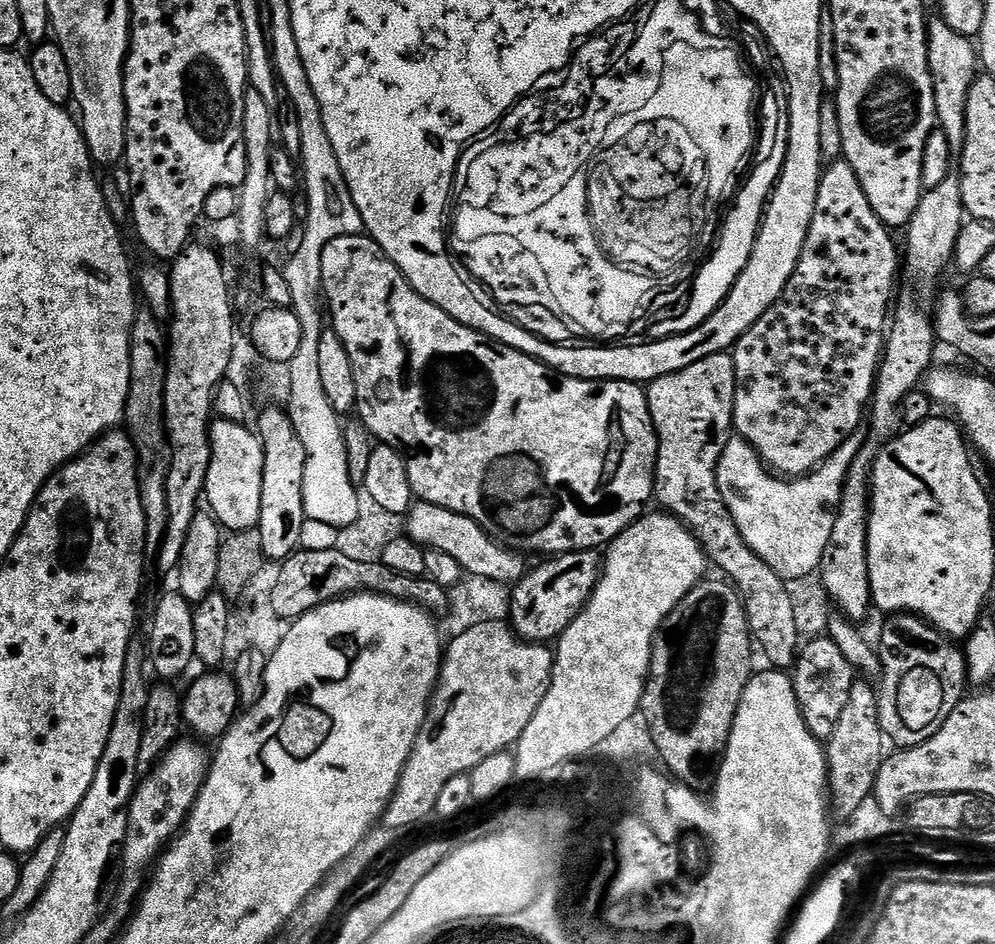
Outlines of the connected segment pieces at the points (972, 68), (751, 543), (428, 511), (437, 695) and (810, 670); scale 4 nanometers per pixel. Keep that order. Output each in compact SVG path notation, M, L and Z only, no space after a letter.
M942 19L928 24L929 70L933 78L934 101L937 106L936 122L944 132L953 153L964 151L966 138L966 98L970 86L978 78L978 52L973 41L962 34L954 34Z
M732 438L725 446L724 453L721 454L716 468L717 488L721 491L729 512L733 516L746 546L758 558L766 560L785 582L812 574L814 561L819 562L830 542L830 534L834 530L836 514L840 507L840 496L844 493L844 485L848 483L850 471L849 465L840 464L840 460L849 459L849 450L848 444L838 446L838 450L834 450L834 454L830 454L820 467L813 468L811 472L799 478L781 478L779 475L773 474L761 460L759 454L746 441L739 438Z
M423 502L413 503L406 517L406 536L425 549L436 549L452 555L469 577L481 576L512 586L526 571L523 558L518 553L503 548L499 544L501 541L495 535L489 534L483 526L474 522L469 516L451 512L442 506Z
M504 620L484 621L480 625L470 626L462 634L451 637L442 652L440 678L436 685L436 690L432 693L432 698L428 702L428 713L424 718L424 724L420 728L420 733L412 747L412 753L402 770L396 792L393 794L391 800L388 801L388 809L384 811L382 824L385 824L388 828L408 828L411 824L422 823L427 816L431 817L433 815L435 803L438 802L438 796L442 791L442 786L445 786L446 782L449 782L455 776L471 773L473 768L477 768L486 758L490 758L490 754L498 754L499 752L511 749L516 741L519 740L522 730L526 728L530 722L530 718L538 710L542 698L548 692L548 687L552 681L553 663L554 652L547 643L521 640Z
M824 636L811 639L801 647L792 672L793 688L803 721L813 737L824 742L835 730L840 714L849 704L851 688L856 681L856 671L844 658L833 641Z

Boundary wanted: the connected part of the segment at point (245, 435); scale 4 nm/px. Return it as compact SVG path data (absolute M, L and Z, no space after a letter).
M213 419L208 429L208 440L212 444L212 456L208 462L208 473L203 495L211 515L216 517L221 529L228 532L247 532L260 523L262 510L262 462L264 447L259 435L243 423Z

